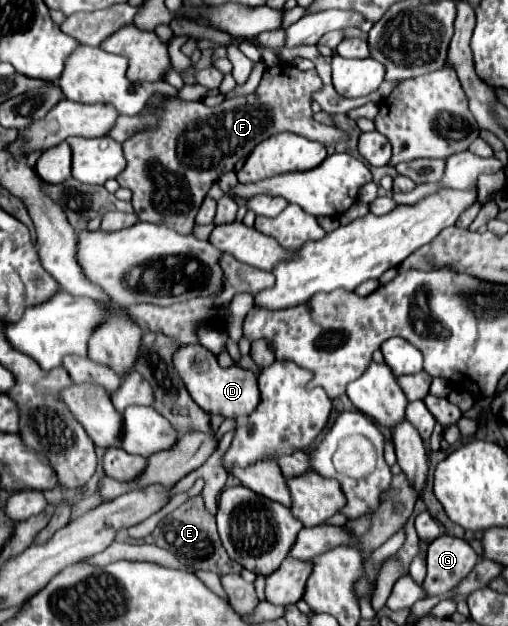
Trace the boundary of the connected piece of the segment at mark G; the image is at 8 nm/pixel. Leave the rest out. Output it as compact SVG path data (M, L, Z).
M455 535L437 537L427 549L427 577L423 581L423 591L427 597L447 593L467 577L469 571L479 561L479 555L471 545Z

